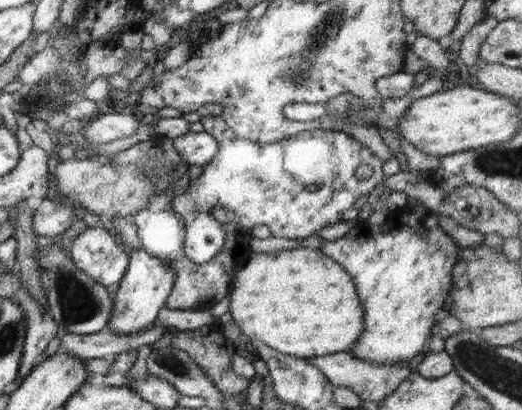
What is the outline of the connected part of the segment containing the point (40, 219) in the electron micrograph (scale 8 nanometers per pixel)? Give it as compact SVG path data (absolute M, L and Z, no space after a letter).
M45 198L42 205L32 214L32 227L36 236L58 237L63 234L75 220L75 205L64 206Z

